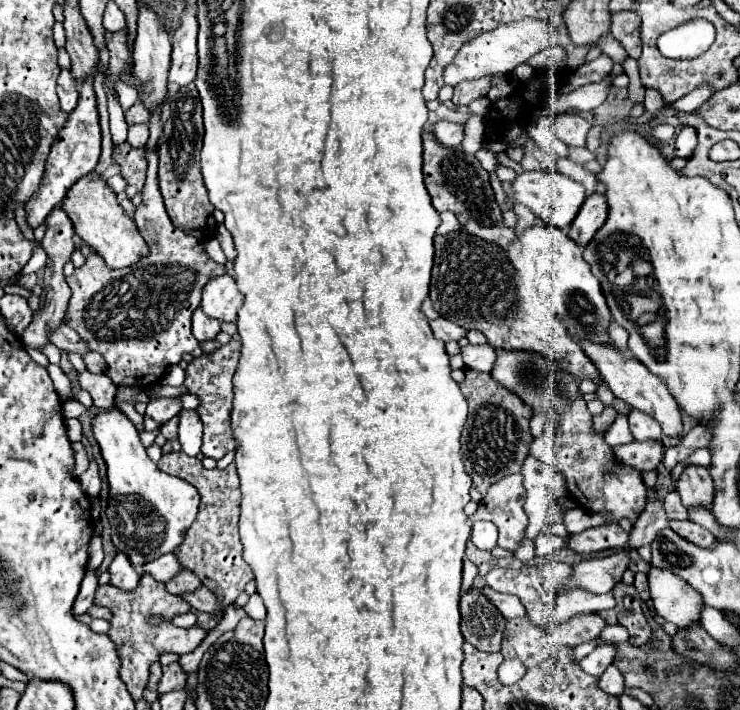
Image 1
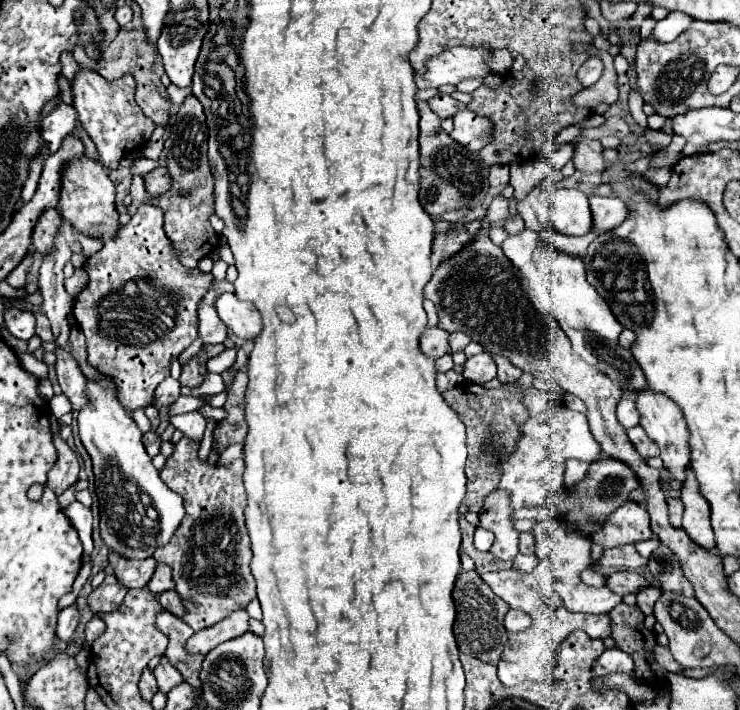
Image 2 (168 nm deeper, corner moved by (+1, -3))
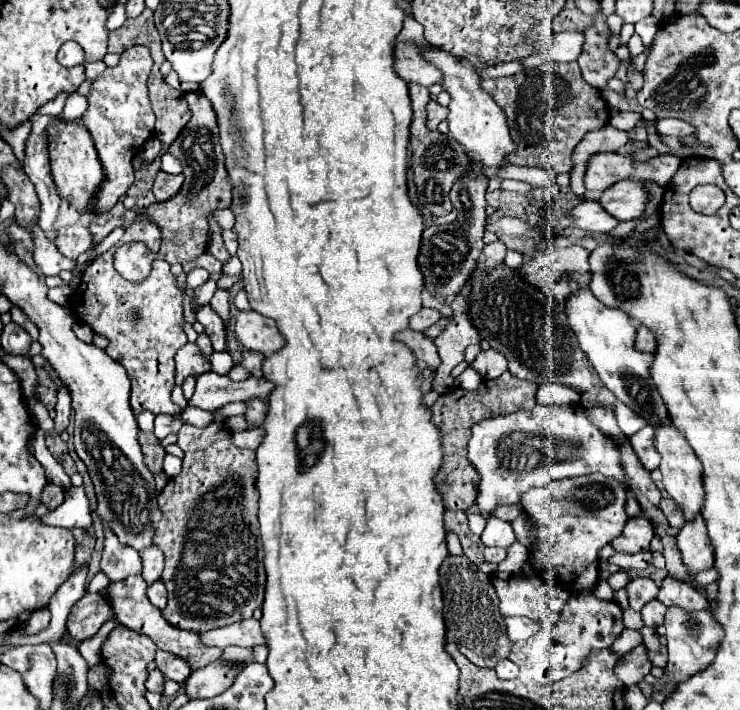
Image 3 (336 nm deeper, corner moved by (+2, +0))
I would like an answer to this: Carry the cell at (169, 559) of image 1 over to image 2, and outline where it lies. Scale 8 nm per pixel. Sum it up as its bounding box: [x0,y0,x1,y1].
[115,558,157,588]

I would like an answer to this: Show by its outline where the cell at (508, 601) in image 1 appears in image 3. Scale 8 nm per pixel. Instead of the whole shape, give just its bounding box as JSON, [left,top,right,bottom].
[506,617,540,641]

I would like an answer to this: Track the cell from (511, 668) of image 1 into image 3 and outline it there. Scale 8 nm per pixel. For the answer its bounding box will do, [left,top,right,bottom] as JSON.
[494,659,518,679]

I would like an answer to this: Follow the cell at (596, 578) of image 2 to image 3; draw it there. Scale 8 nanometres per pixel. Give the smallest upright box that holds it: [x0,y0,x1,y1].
[608,571,630,591]

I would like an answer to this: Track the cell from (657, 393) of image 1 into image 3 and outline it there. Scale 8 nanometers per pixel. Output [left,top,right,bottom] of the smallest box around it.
[656,425,704,521]

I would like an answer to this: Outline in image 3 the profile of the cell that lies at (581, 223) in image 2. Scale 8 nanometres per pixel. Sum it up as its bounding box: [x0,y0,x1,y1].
[572,201,620,235]

